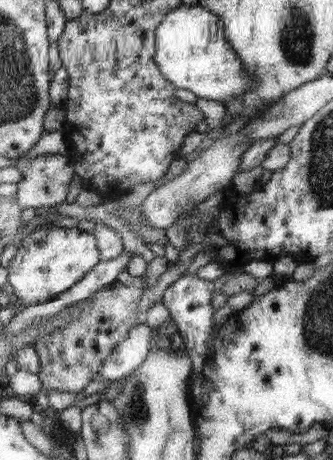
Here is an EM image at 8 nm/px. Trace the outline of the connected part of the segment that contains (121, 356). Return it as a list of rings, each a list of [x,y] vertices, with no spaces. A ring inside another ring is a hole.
[[[145,321],[135,325],[127,337],[121,340],[113,352],[109,352],[99,374],[102,378],[121,382],[141,365],[155,347],[153,328]]]

